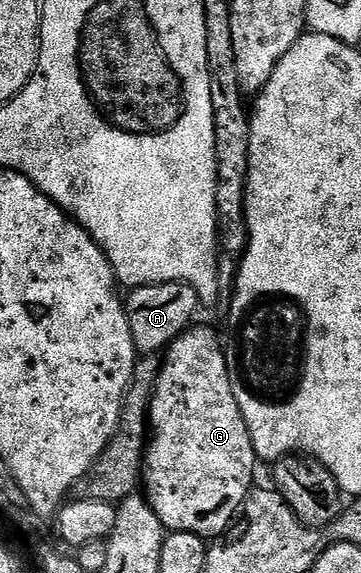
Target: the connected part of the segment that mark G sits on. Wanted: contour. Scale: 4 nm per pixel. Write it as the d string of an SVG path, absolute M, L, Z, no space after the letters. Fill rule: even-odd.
M189 327L183 334L172 344L168 345L162 356L160 373L156 379L156 385L152 391L152 404L148 408L148 423L150 425L150 439L146 444L144 454L144 464L142 467L142 492L148 501L148 505L158 514L158 518L164 523L168 532L189 532L195 536L205 538L220 538L228 528L228 523L232 519L237 519L238 513L243 509L244 499L248 497L249 492L254 487L252 475L256 472L258 457L254 450L254 442L250 438L250 430L246 426L246 418L242 418L242 410L238 406L238 398L234 398L234 389L231 388L232 373L230 371L229 361L226 359L226 348L216 337L216 332L212 328Z

